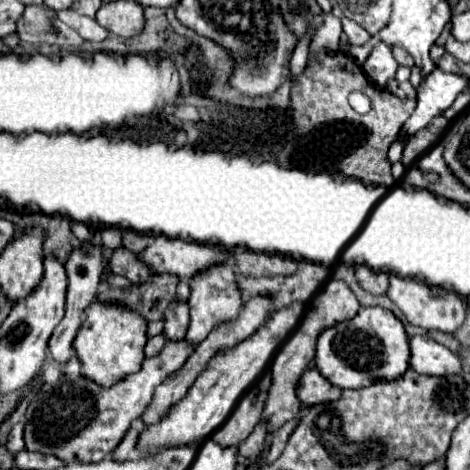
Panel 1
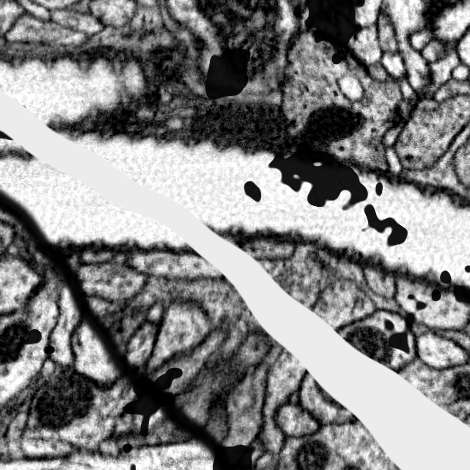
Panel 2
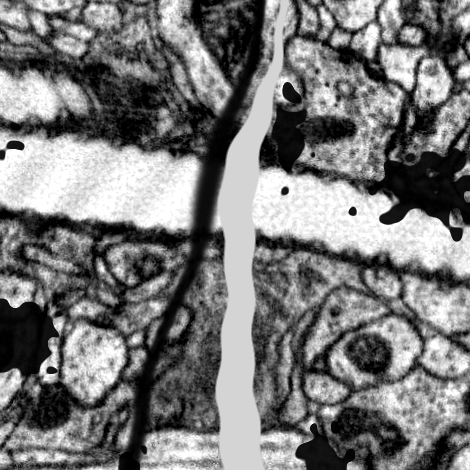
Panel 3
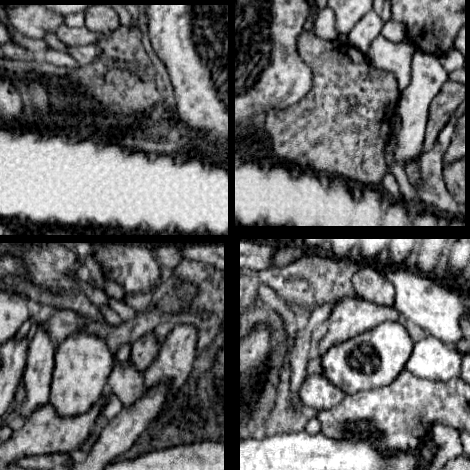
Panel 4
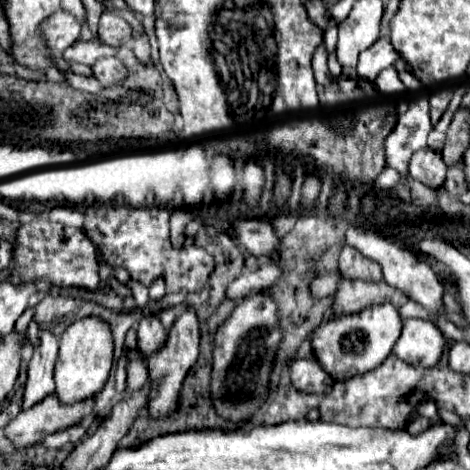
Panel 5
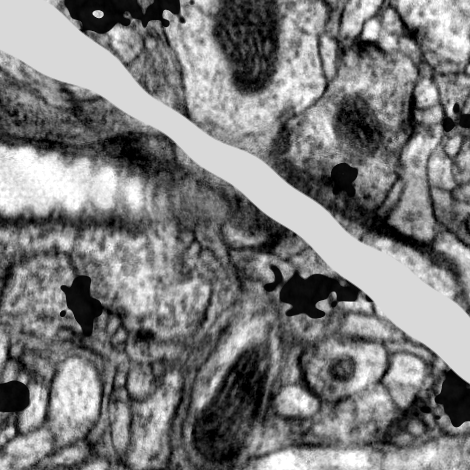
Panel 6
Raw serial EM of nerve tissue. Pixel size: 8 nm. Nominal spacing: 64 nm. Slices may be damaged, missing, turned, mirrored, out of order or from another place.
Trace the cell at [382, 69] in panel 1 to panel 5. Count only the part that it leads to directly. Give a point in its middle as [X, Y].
[382, 55]

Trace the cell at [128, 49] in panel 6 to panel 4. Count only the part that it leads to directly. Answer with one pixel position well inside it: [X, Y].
[82, 54]

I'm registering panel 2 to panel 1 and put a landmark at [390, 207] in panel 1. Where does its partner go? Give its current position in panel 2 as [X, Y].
[407, 205]

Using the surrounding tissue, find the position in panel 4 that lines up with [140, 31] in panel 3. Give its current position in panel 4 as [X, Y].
[136, 32]

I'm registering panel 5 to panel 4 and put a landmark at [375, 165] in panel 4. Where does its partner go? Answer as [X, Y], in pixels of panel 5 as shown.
[376, 151]

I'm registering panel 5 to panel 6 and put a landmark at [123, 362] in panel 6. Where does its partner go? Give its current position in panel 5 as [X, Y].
[133, 326]

